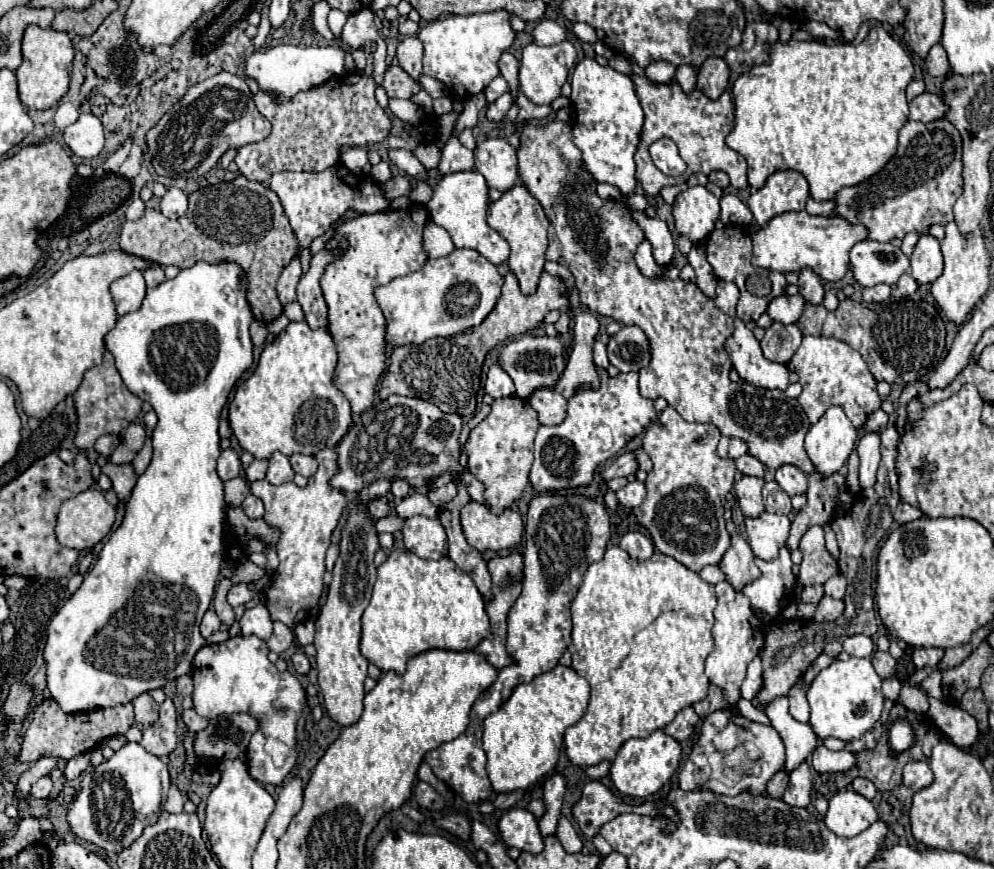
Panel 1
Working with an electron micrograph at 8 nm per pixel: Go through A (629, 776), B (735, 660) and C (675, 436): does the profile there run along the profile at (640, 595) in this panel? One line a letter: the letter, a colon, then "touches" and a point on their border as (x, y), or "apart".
A: touches (633, 738)
B: touches (712, 636)
C: touches (677, 560)

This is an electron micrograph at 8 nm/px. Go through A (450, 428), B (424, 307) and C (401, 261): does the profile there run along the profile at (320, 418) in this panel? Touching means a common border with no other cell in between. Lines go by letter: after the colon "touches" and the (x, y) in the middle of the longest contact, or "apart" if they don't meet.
A: touches (345, 432)
B: apart
C: touches (334, 372)

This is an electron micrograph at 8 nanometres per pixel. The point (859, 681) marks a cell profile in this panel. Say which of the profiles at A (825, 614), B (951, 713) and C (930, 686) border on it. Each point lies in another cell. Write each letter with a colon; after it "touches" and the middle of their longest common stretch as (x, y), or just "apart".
A: apart
B: apart
C: apart

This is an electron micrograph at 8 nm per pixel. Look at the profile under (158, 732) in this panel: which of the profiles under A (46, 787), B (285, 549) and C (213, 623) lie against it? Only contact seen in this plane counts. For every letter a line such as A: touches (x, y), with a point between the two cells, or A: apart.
A: apart
B: apart
C: apart

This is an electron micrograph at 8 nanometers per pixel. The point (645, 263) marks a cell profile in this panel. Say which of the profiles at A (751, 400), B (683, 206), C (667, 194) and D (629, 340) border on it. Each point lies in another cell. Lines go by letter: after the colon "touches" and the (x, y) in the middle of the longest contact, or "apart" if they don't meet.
A: touches (636, 263)
B: apart
C: apart
D: apart

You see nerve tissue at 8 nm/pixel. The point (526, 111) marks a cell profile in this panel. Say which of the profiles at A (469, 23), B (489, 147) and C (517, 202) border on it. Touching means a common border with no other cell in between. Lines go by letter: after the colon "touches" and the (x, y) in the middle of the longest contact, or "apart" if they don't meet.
A: apart
B: apart
C: apart

